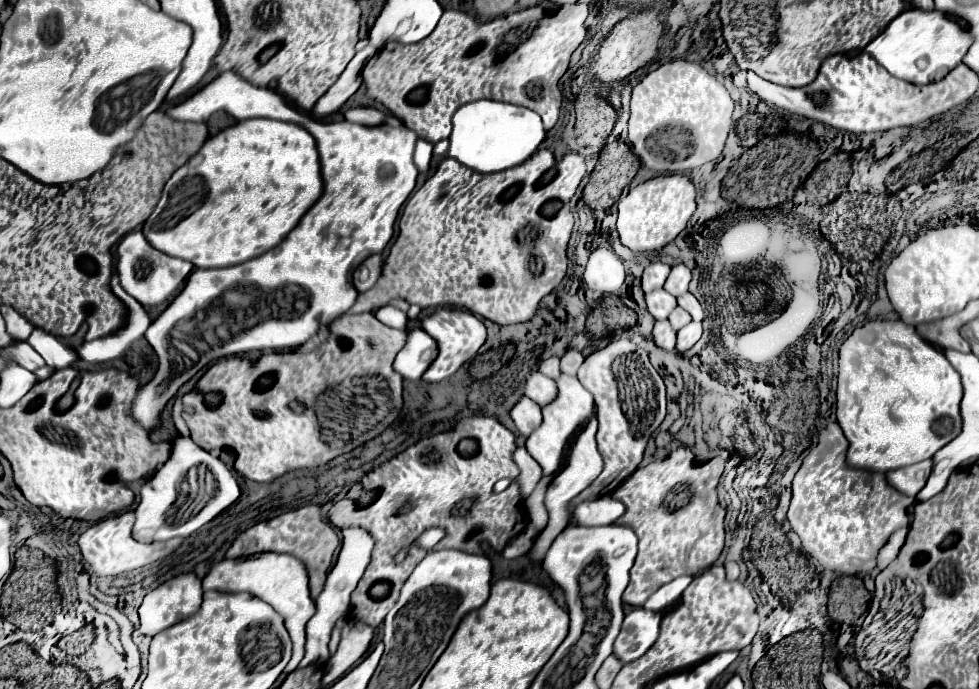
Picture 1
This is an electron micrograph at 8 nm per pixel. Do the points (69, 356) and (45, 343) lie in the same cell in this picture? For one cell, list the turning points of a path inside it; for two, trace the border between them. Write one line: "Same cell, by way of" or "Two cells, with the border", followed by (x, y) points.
Same cell, by way of (57, 354)

